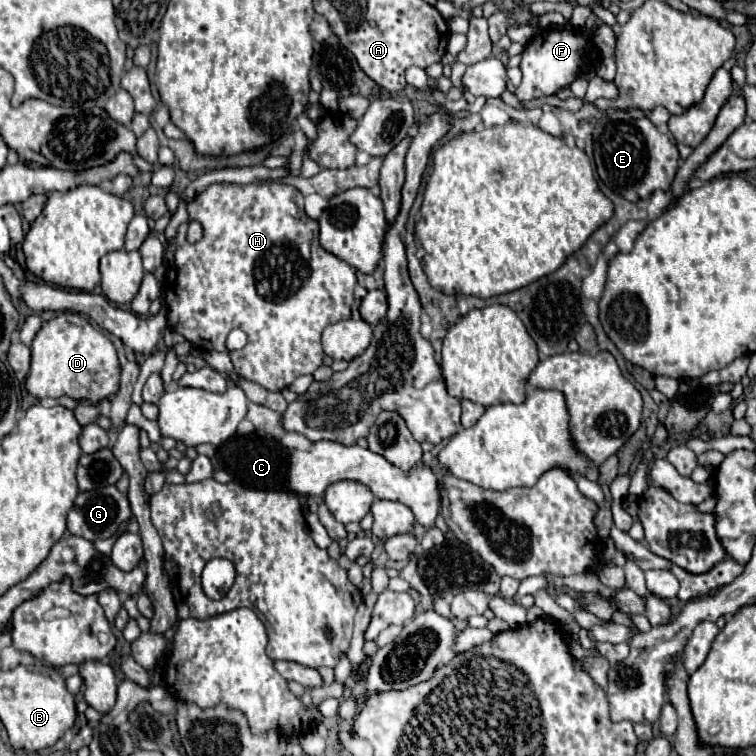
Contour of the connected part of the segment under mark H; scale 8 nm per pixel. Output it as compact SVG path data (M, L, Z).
M272 180L270 182L252 182L252 184L212 184L212 186L208 186L200 196L196 196L188 204L188 214L190 214L190 218L198 220L204 226L204 238L198 244L188 244L186 242L186 224L180 224L180 228L176 232L178 266L176 266L176 260L174 260L174 270L172 268L168 270L166 288L164 288L164 298L166 298L166 304L168 304L168 324L170 324L170 328L174 328L190 344L194 344L194 348L200 348L200 350L218 350L218 352L224 350L226 336L228 336L228 332L232 328L244 330L246 336L248 336L248 344L242 350L230 352L232 364L234 364L236 372L242 378L246 378L250 382L256 382L256 384L260 384L262 388L266 388L270 392L284 390L298 376L312 374L316 368L320 368L322 366L322 360L324 360L324 350L320 346L320 334L322 334L322 330L328 324L350 318L350 308L352 308L352 302L354 302L352 292L354 292L356 276L354 276L352 266L348 266L344 260L328 254L316 242L318 234L316 234L316 230L312 232L310 218L304 212L304 198L302 198L302 194L294 186L288 186L288 184L282 184L282 182L272 182Z

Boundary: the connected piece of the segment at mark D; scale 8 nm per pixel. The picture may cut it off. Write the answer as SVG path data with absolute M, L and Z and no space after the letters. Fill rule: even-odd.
M64 312L42 324L32 342L32 364L26 378L26 390L36 398L86 398L98 404L118 390L120 364L114 344L96 330L88 318L76 312Z

